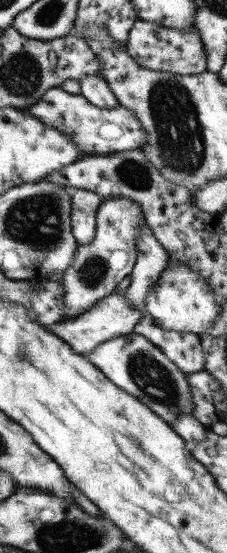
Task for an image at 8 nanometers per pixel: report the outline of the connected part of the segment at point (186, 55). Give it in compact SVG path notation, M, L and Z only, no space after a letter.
M136 19L130 27L124 50L136 64L152 71L178 75L196 75L206 71L206 53L199 33L194 30L174 30L164 25Z

